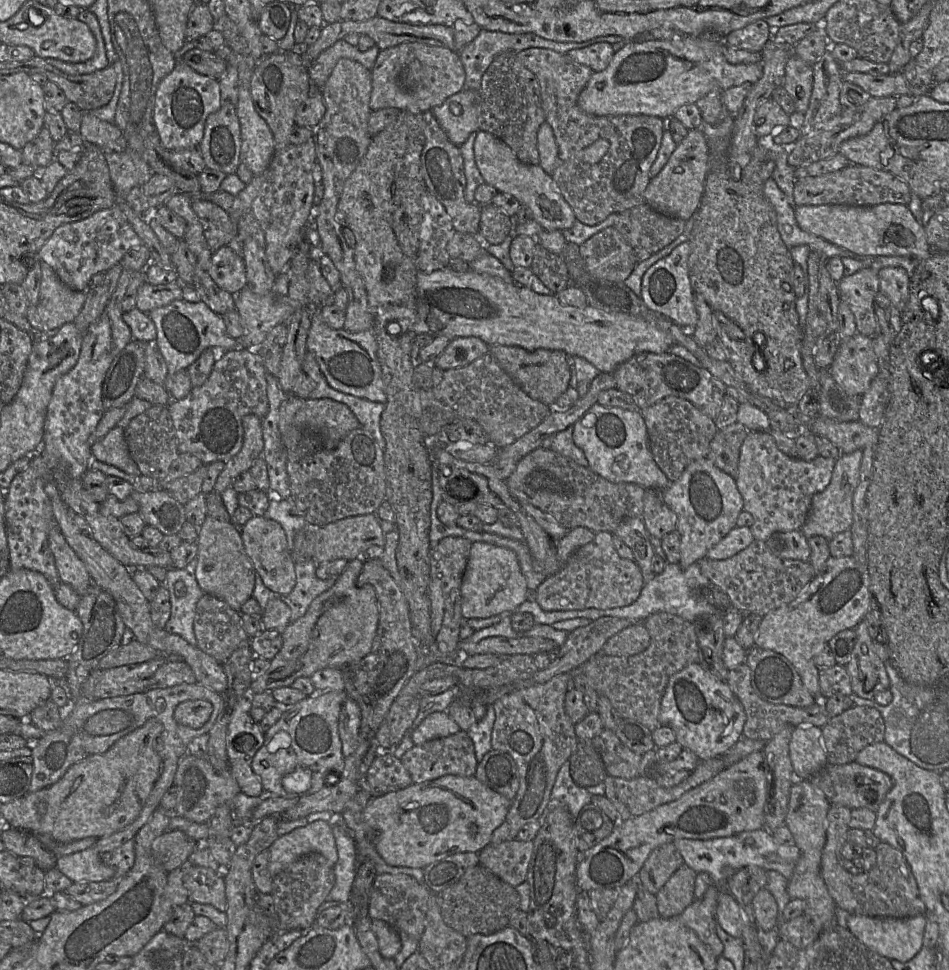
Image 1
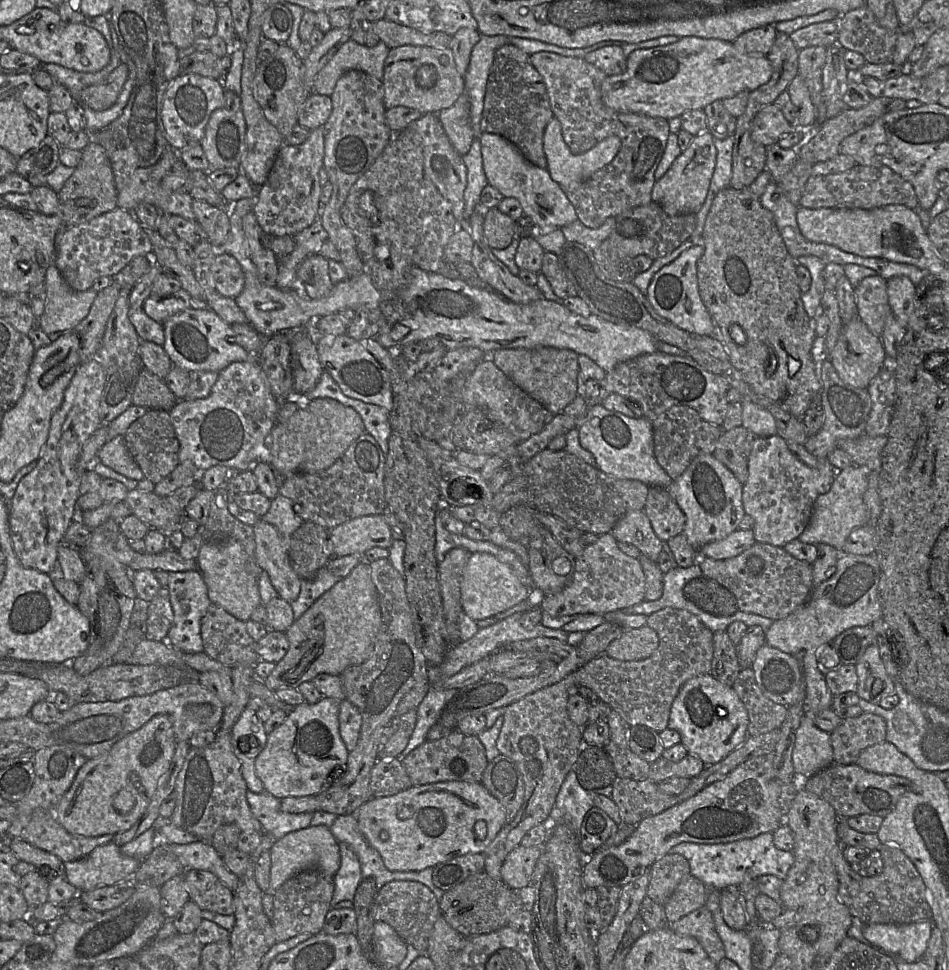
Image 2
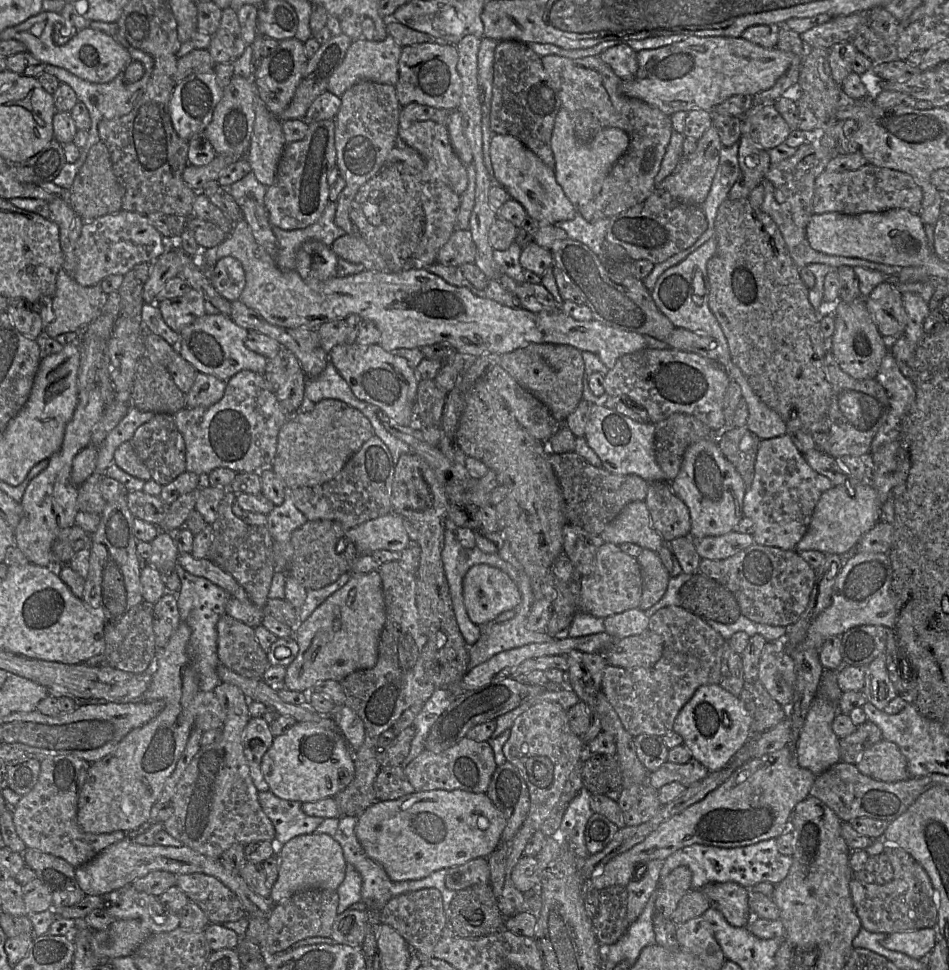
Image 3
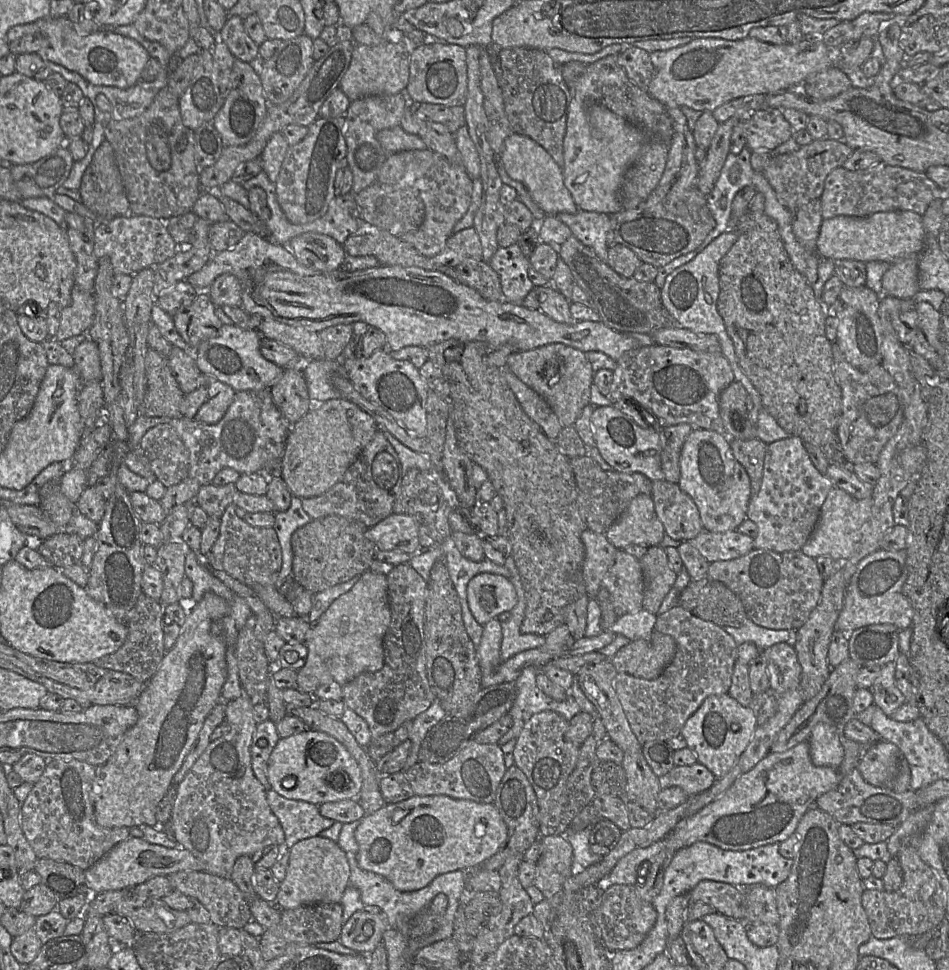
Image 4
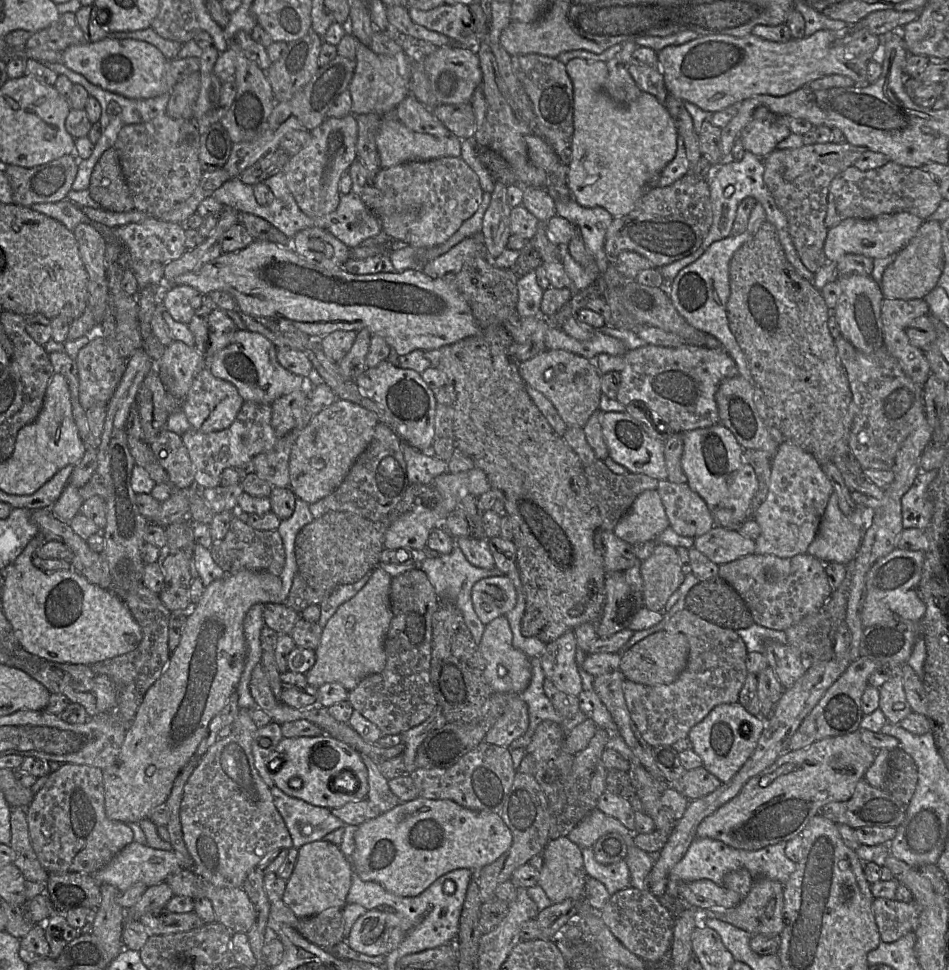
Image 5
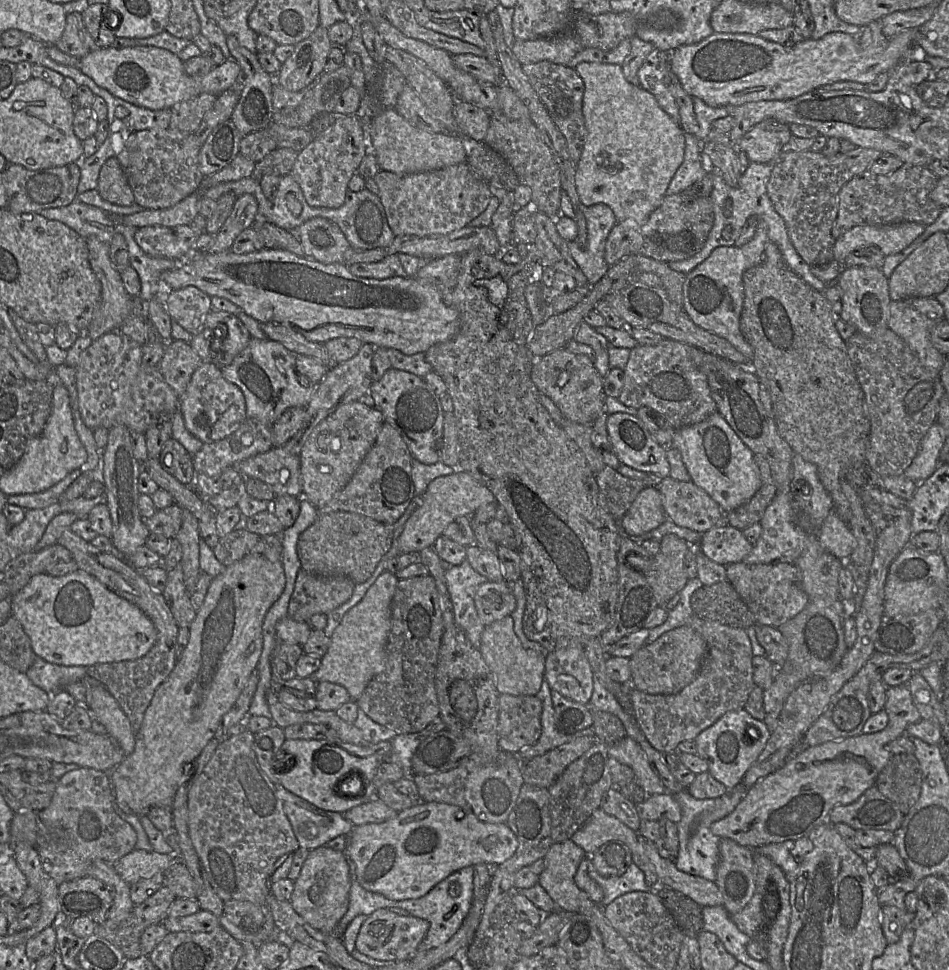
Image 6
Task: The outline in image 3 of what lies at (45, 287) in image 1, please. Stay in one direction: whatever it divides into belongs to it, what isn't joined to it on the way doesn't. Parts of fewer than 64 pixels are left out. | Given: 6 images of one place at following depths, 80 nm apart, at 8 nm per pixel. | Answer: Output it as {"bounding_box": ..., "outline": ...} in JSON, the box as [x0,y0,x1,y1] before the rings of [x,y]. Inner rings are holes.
{"bounding_box":[44,270,106,339],"outline":[[[60,270],[52,297],[55,317],[44,331],[53,339],[63,333],[80,332],[98,315],[106,297],[99,286],[81,286]]]}

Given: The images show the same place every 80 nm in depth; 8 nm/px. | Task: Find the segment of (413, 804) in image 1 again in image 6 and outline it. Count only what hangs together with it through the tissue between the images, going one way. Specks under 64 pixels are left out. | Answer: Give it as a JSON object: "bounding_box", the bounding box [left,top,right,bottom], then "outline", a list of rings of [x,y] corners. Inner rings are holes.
{"bounding_box":[345,801,518,900],"outline":[[[419,801],[382,823],[354,826],[347,838],[345,856],[354,865],[359,884],[366,890],[395,900],[418,899],[453,872],[466,866],[486,864],[495,867],[517,850],[518,841],[506,823],[487,823],[456,805]]]}

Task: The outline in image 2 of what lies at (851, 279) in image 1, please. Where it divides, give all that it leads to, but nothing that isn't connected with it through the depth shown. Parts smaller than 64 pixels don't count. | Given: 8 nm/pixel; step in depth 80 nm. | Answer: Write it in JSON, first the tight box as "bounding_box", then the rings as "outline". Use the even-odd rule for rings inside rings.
{"bounding_box":[854,275,893,336],"outline":[[[879,275],[868,276],[854,287],[857,316],[868,329],[880,336],[886,318],[893,314],[887,294],[887,280]]]}

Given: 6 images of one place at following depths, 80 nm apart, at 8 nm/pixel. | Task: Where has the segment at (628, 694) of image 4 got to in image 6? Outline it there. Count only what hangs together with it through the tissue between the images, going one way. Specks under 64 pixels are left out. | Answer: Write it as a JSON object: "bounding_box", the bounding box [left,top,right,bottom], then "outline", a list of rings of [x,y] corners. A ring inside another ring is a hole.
{"bounding_box":[629,615,756,753],"outline":[[[694,615],[689,619],[687,626],[699,633],[706,643],[706,655],[696,678],[679,693],[670,695],[648,694],[632,686],[629,687],[632,715],[648,742],[661,753],[677,751],[677,746],[681,742],[694,741],[702,731],[712,726],[724,714],[743,709],[756,686],[752,666],[754,655],[746,629],[731,628],[702,620]]]}

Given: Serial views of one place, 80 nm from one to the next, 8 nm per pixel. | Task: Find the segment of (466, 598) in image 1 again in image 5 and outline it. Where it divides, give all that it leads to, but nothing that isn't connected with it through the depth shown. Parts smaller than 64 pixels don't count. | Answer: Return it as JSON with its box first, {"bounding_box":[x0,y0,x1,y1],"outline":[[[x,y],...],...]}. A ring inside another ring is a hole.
{"bounding_box":[471,575,516,625],"outline":[[[506,575],[482,578],[473,585],[471,592],[473,608],[484,625],[511,611],[516,598],[513,583]]]}

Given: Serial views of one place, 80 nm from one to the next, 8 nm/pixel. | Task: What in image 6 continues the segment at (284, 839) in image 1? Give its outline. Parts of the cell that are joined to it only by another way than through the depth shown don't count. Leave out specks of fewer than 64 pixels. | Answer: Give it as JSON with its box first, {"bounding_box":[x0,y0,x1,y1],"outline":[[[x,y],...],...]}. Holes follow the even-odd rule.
{"bounding_box":[290,845,351,933],"outline":[[[326,845],[309,852],[299,877],[294,881],[290,903],[294,910],[312,927],[332,933],[346,914],[351,887],[351,867],[345,853]]]}

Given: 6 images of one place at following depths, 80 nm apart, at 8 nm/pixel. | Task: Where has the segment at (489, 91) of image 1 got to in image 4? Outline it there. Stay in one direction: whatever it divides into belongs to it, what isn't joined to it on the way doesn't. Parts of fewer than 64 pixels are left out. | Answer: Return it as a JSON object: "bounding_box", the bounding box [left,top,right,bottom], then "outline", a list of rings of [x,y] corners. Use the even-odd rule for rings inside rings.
{"bounding_box":[498,47,571,169],"outline":[[[511,47],[499,49],[498,57],[503,72],[501,89],[512,131],[526,136],[542,146],[562,169],[564,167],[564,137],[571,102],[571,91],[562,71],[546,51]]]}

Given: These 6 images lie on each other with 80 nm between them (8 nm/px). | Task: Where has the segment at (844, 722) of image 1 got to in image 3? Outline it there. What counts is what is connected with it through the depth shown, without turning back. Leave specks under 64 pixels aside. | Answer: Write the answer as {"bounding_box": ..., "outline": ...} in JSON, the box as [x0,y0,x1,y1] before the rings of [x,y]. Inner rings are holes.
{"bounding_box":[839,720,882,764],"outline":[[[867,720],[858,725],[852,734],[839,739],[840,762],[855,764],[865,750],[882,739],[879,727]]]}

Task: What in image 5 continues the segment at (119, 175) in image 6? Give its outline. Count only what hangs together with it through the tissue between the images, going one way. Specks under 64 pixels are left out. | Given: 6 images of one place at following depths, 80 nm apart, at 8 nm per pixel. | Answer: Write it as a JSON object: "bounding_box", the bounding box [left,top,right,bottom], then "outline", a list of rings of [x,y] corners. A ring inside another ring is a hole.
{"bounding_box":[87,147,135,212],"outline":[[[114,147],[104,151],[96,162],[87,190],[92,199],[104,210],[112,212],[135,210],[133,198]]]}

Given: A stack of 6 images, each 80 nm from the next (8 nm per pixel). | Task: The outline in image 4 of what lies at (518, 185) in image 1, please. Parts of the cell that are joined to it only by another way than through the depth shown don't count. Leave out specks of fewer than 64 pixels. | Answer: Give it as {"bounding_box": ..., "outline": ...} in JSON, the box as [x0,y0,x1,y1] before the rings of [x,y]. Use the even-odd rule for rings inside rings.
{"bounding_box":[498,133,579,215],"outline":[[[515,133],[510,135],[504,142],[504,148],[498,160],[511,179],[522,183],[526,187],[534,202],[546,215],[574,214],[579,211],[564,184],[562,169],[551,155],[532,139]]]}

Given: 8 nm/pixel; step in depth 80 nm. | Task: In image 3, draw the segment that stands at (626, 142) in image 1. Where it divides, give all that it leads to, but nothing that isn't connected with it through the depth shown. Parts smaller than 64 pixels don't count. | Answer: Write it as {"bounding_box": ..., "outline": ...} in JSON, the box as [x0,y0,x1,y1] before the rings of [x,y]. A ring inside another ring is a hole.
{"bounding_box":[541,55,673,223],"outline":[[[558,55],[541,57],[543,68],[559,91],[562,108],[566,109],[574,124],[577,140],[591,140],[604,128],[615,127],[624,130],[629,136],[627,151],[614,164],[605,178],[600,192],[585,204],[576,204],[578,213],[590,223],[604,218],[612,218],[643,203],[656,189],[655,177],[669,146],[673,127],[671,117],[658,108],[636,98],[625,96],[621,91],[622,79],[604,63],[599,56],[571,59]]]}

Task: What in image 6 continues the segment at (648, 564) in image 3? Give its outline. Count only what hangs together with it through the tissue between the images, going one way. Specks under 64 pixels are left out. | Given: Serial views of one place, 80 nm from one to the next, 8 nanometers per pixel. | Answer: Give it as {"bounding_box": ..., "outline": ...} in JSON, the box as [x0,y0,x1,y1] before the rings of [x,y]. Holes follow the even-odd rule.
{"bounding_box":[641,534,690,607],"outline":[[[668,534],[661,540],[660,550],[654,556],[651,566],[641,571],[660,607],[664,607],[685,587],[688,578],[684,559],[690,547],[684,539],[675,534]]]}

